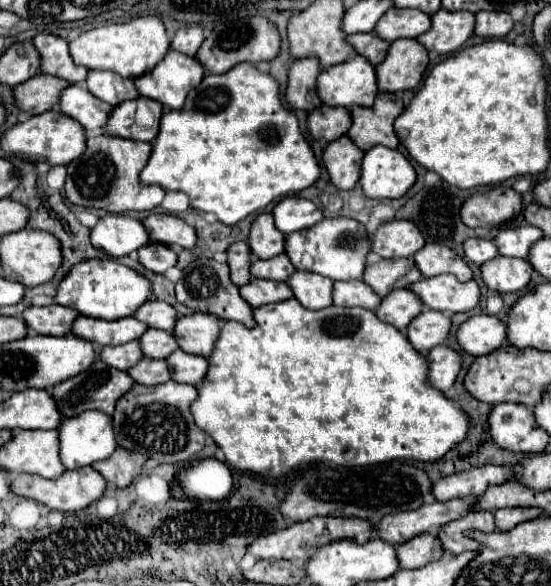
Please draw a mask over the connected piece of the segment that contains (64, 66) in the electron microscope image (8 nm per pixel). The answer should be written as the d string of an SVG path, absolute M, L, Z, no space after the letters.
M39 34L33 38L41 54L41 72L65 78L73 84L83 84L87 78L87 68L77 66L69 54L69 42L55 34Z

